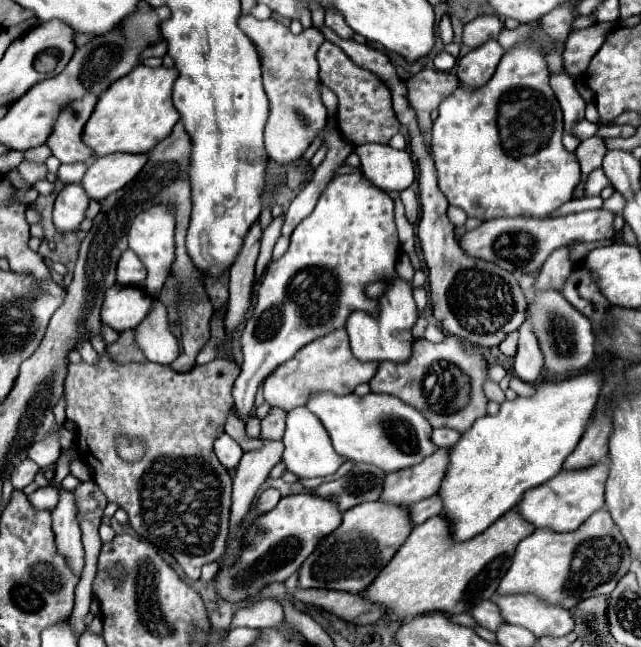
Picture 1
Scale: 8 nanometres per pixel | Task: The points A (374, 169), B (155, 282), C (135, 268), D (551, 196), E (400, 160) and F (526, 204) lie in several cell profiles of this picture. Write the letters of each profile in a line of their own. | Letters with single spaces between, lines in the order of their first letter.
A E
B
C
D F

